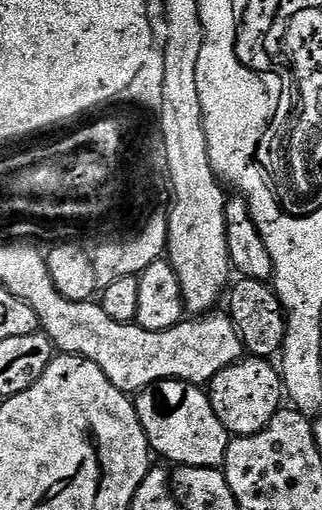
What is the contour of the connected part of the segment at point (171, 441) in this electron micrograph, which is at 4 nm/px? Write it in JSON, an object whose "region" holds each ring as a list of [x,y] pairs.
{"region":[[[162,380],[152,388],[143,388],[136,396],[136,407],[151,449],[158,452],[174,466],[188,468],[222,468],[226,462],[231,435],[216,418],[216,410],[212,410],[212,402],[205,387],[190,383],[189,380]]]}

